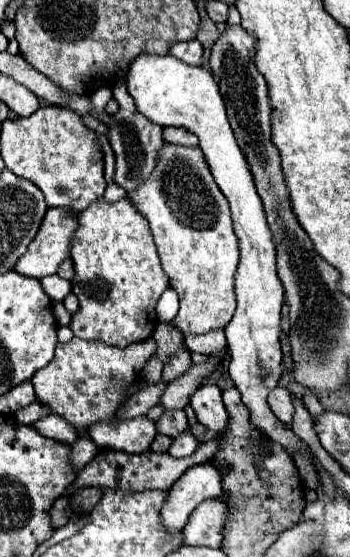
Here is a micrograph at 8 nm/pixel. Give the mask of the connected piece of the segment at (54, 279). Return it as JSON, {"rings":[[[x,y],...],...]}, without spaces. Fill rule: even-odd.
{"rings":[[[57,274],[49,276],[49,278],[43,278],[41,280],[41,286],[45,290],[45,294],[53,300],[53,302],[63,302],[63,298],[71,292],[71,284],[63,278],[59,278]]]}

